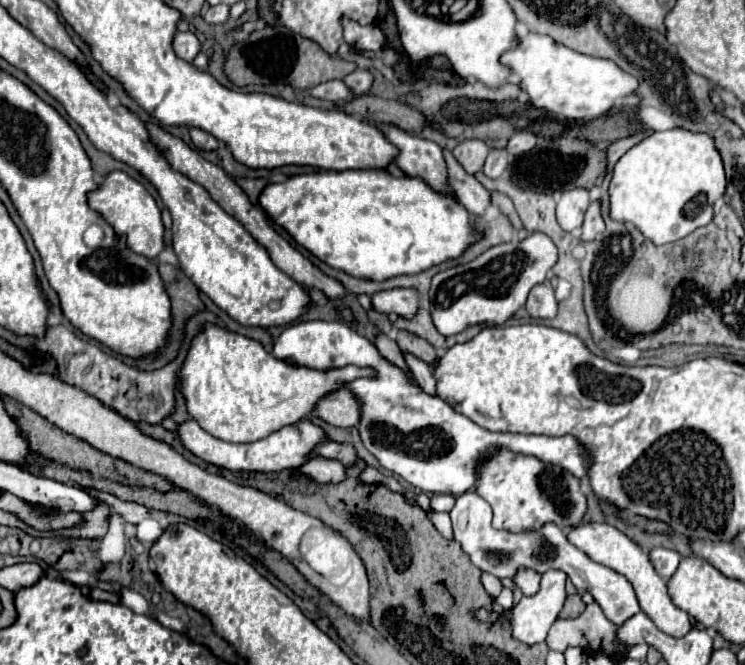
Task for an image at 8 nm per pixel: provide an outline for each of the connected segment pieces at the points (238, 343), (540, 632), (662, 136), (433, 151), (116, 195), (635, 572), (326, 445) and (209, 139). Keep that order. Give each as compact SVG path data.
M208 324L206 330L190 346L186 362L180 370L180 390L186 396L186 406L190 416L208 434L226 442L256 442L284 426L300 422L316 408L316 404L324 396L344 388L344 384L356 378L376 378L376 372L374 368L360 368L354 364L348 364L342 368L328 368L328 370L292 366L284 360L274 358L270 352L266 352L260 342L234 334L224 328L218 328L214 324Z
M550 570L542 576L542 588L536 596L528 598L524 596L516 606L512 606L510 610L488 610L484 606L480 606L478 610L472 610L472 616L478 622L488 622L488 624L496 624L496 622L510 622L512 628L512 636L524 644L536 644L536 642L544 642L546 634L550 630L550 626L554 624L554 620L558 618L564 600L566 600L566 592L564 592L564 584L566 584L566 574L558 572L558 570Z
M682 128L652 132L636 146L632 146L614 166L610 180L610 218L618 222L632 222L654 244L676 242L712 220L712 206L726 190L726 176L722 158L714 142L706 134L686 132Z
M378 124L378 128L386 134L386 138L400 148L400 156L396 164L414 178L422 178L436 192L450 196L452 188L448 182L448 168L442 154L442 148L436 142L418 138L410 132L404 132L396 126Z
M110 172L104 182L100 184L98 190L90 192L88 196L88 204L90 208L98 210L106 222L110 222L116 230L116 234L126 236L126 244L146 256L146 258L156 258L160 254L160 250L164 248L164 226L160 220L160 210L154 202L154 198L148 194L148 190L136 182L134 178L130 178L126 172Z
M582 524L578 528L574 528L574 532L568 534L568 540L580 548L584 554L588 554L594 562L604 564L608 568L612 568L614 572L626 576L626 580L632 584L636 598L640 602L640 610L666 634L670 636L684 636L692 626L690 626L690 616L676 608L670 594L668 594L668 582L658 576L658 572L654 570L648 552L644 552L634 540L630 540L624 532L620 532L618 528L610 526L610 524Z
M328 440L328 442L322 442L318 444L314 450L312 450L312 458L330 458L330 460L338 460L338 454L342 450L342 444L336 442L336 440Z
M190 128L190 138L194 142L194 146L198 150L214 150L218 148L218 140L214 136L210 136L206 130L200 130L200 128Z

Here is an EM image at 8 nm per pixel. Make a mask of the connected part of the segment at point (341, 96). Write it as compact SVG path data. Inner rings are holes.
M328 80L310 90L310 96L320 98L320 100L330 100L330 102L342 102L350 96L350 90L344 86L342 80Z

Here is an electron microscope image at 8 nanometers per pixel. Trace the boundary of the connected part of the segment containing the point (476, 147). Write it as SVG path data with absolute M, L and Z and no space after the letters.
M464 140L464 142L460 142L460 144L452 150L454 158L462 164L462 168L464 168L468 174L476 174L476 172L482 168L482 164L484 164L488 152L490 152L490 150L486 148L486 144L484 144L482 140Z

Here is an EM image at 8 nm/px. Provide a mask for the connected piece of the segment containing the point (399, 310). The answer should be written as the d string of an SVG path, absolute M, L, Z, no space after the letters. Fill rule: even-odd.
M394 288L386 292L378 292L372 296L374 310L378 312L394 312L402 318L414 318L418 314L418 290L414 288Z

